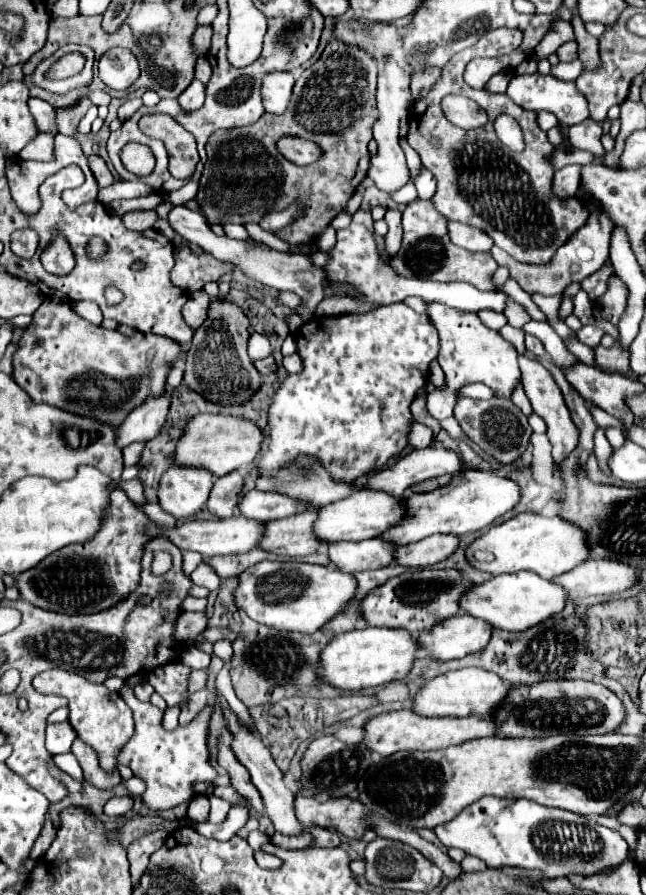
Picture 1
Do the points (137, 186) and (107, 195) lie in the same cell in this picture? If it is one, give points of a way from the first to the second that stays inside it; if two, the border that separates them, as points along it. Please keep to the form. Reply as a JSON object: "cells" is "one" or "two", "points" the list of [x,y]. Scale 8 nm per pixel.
{"cells":"one","points":[[122,190]]}

